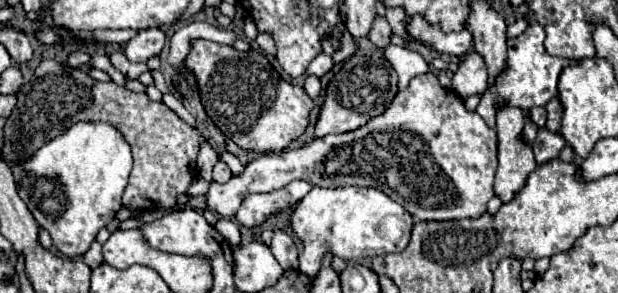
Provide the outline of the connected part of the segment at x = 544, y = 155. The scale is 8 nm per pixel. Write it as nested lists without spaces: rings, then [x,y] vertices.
[[[541,128],[539,136],[535,138],[535,144],[533,144],[537,164],[543,164],[543,162],[549,162],[549,160],[557,158],[559,150],[563,146],[565,146],[565,140],[559,132],[551,132],[547,128]]]

